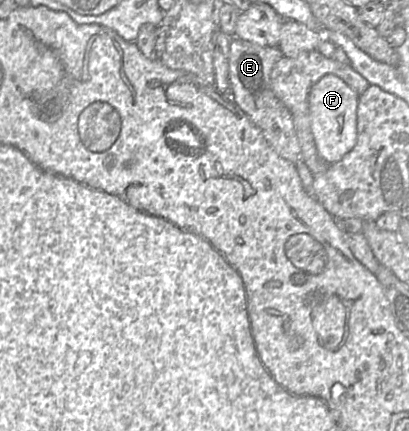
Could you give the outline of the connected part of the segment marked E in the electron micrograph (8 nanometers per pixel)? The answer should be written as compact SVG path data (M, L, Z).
M232 38L229 47L229 91L233 102L261 130L263 137L276 153L283 159L296 164L303 160L293 118L271 87L272 69L282 57L283 54L278 47L260 46Z

